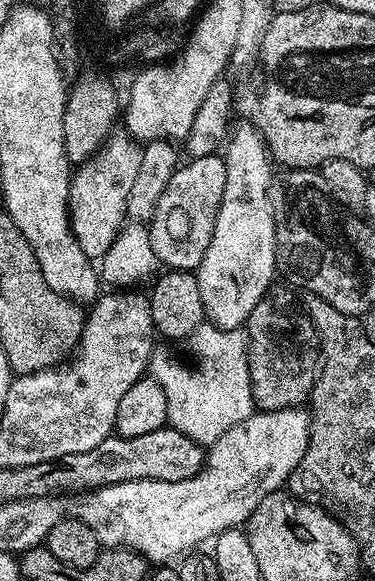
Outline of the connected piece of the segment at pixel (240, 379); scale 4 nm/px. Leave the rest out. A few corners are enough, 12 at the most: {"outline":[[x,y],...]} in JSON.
{"outline":[[208,320],[197,370],[157,356],[168,425],[212,444],[255,412],[244,329]]}

